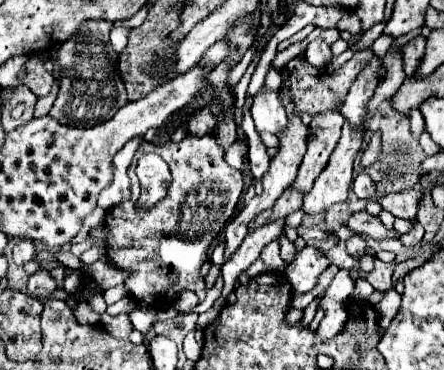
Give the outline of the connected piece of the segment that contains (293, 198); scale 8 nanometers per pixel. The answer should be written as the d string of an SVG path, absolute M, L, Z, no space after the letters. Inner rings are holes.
M286 189L280 199L274 203L274 207L270 207L270 211L264 211L258 219L254 219L250 223L250 229L254 227L262 227L264 223L276 221L276 219L286 219L290 213L302 209L302 193L294 193L292 189Z

